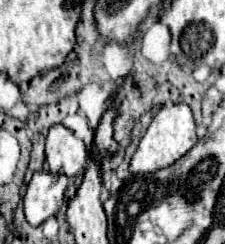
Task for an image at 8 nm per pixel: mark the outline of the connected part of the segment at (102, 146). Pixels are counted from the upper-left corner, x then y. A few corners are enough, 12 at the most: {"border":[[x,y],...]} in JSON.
{"border":[[106,109],[96,127],[98,155],[118,149],[112,139],[116,109]]}

